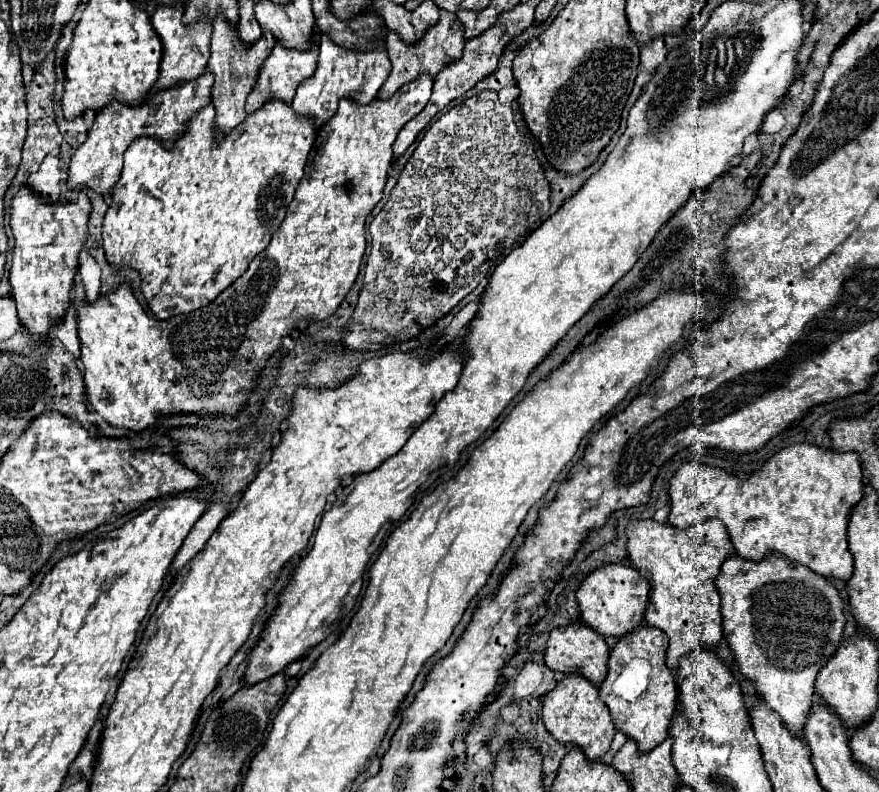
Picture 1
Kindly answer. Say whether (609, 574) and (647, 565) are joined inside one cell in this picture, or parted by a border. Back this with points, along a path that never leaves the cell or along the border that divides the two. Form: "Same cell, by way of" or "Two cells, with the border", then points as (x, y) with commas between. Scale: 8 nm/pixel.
Two cells, with the border (632, 566), (633, 568), (636, 568), (644, 577), (646, 577), (651, 587), (650, 600), (645, 612), (645, 624)

